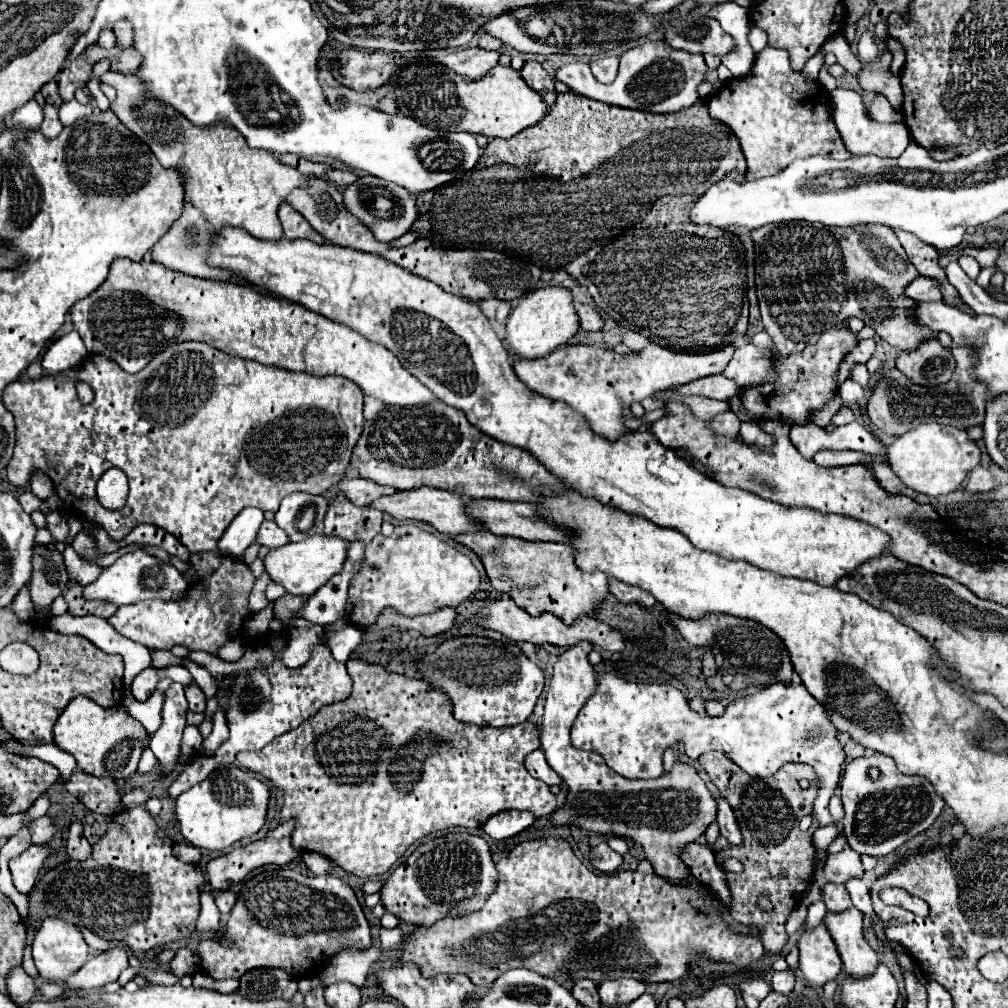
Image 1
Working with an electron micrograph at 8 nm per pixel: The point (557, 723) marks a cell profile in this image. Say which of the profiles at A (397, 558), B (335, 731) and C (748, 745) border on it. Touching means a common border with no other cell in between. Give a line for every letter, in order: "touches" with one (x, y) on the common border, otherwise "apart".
A: apart
B: touches (539, 737)
C: touches (597, 752)

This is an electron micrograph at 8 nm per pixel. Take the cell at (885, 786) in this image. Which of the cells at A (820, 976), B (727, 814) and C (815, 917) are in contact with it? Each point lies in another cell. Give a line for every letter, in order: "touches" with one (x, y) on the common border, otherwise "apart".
A: apart
B: apart
C: apart

